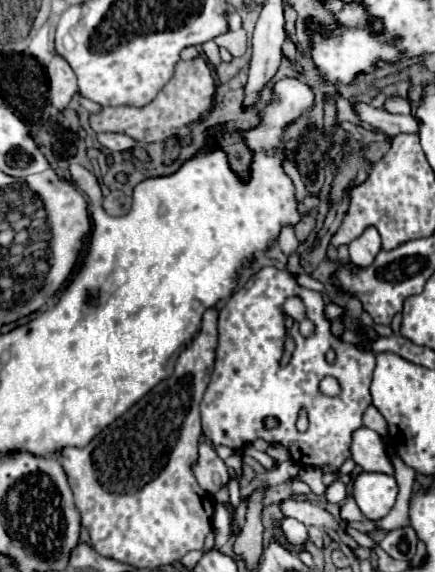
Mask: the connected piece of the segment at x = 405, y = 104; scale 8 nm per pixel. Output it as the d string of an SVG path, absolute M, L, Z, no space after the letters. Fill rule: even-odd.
M390 95L386 101L384 101L384 109L388 113L410 113L412 111L410 103L400 96Z

